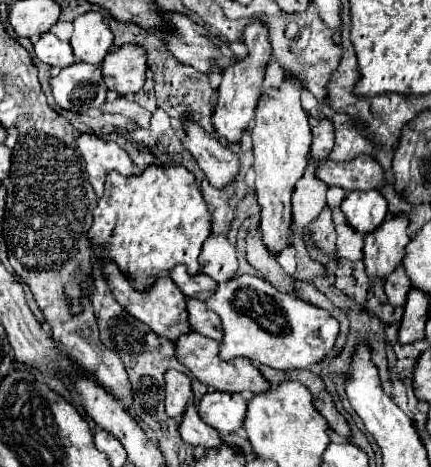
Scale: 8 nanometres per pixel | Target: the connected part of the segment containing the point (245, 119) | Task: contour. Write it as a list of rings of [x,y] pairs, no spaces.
[[[254,20],[246,26],[242,42],[246,46],[246,56],[238,58],[234,64],[230,64],[224,70],[224,78],[222,78],[220,88],[218,88],[218,104],[216,104],[216,110],[214,110],[214,116],[212,116],[216,136],[220,136],[220,140],[226,140],[226,142],[238,142],[242,132],[254,120],[254,108],[256,108],[258,98],[262,94],[266,66],[268,66],[270,52],[272,52],[268,28],[260,20]]]

